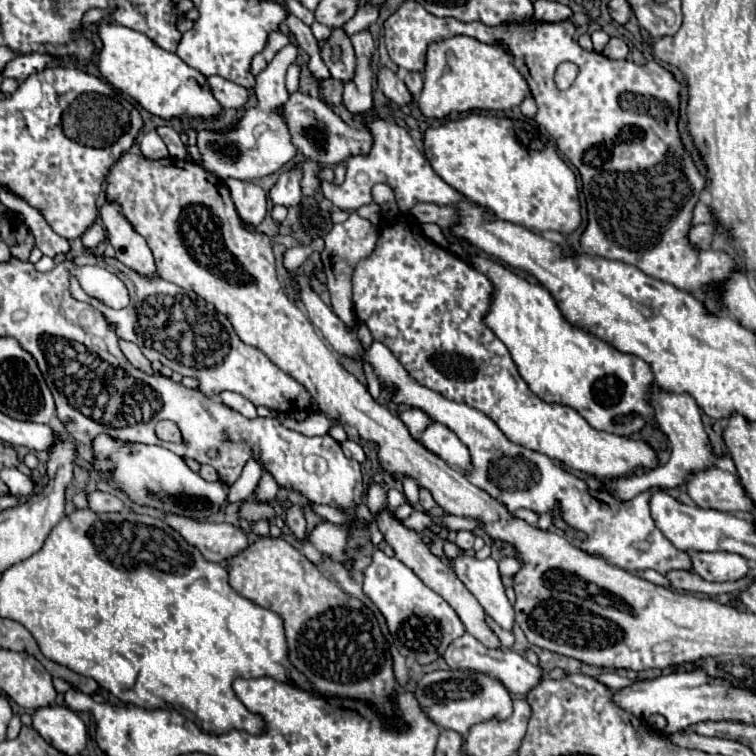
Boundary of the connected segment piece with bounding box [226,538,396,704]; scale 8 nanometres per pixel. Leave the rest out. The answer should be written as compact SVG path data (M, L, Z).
M258 538L254 544L250 544L250 548L230 556L226 566L230 574L230 586L240 596L282 616L288 642L288 660L300 674L308 678L318 694L358 698L370 704L384 704L390 700L396 686L392 674L392 656L374 614L360 600L348 596L338 584L324 578L324 574L304 554L300 554L282 538Z

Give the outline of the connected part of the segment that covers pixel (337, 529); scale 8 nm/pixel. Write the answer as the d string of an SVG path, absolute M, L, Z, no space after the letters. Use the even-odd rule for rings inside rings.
M322 522L314 528L314 532L308 536L308 540L316 546L318 552L328 554L336 560L344 560L344 546L346 546L346 530L342 526Z

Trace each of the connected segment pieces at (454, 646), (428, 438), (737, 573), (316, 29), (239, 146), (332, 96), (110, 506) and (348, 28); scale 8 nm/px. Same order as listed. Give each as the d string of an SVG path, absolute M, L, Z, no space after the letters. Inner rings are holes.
M464 634L460 636L458 640L454 640L446 654L444 654L444 660L446 664L452 668L452 670L474 670L474 672L484 672L484 674L490 674L490 676L496 676L498 680L504 682L504 686L510 690L510 692L516 692L516 694L526 694L530 692L538 682L540 682L540 668L530 664L524 656L512 652L512 650L492 650L492 648L486 648L482 642L478 642L472 634Z
M432 422L420 434L418 442L426 450L430 450L436 456L440 456L450 468L460 470L460 472L466 472L470 468L470 454L466 450L466 446L458 440L458 436L450 428L442 426L438 422Z
M694 552L690 572L708 582L736 582L748 574L748 562L738 554Z
M314 22L314 24L312 24L312 34L316 36L316 40L318 40L318 46L324 46L324 42L326 42L326 40L330 40L330 36L332 36L332 30L330 30L328 26L324 26L324 24L318 24L318 22Z
M288 44L282 48L274 60L257 75L254 92L257 105L252 110L244 110L242 120L238 122L238 128L226 134L218 132L198 132L198 148L202 152L202 166L210 170L210 174L226 178L238 178L238 180L258 180L270 174L276 174L276 170L282 170L290 160L294 160L298 148L294 146L288 130L286 118L274 114L274 108L284 104L289 99L286 89L286 68L296 60L298 48L296 44Z
M330 78L330 80L324 80L320 82L320 88L322 88L322 96L328 104L340 104L342 102L342 82Z
M92 492L88 496L88 502L90 502L90 510L94 510L96 514L104 514L104 512L122 512L126 506L120 498L108 494L108 492Z
M374 6L358 8L356 16L354 16L350 22L346 22L346 26L342 26L342 30L344 30L348 36L352 36L352 34L356 34L356 32L360 32L360 30L366 30L372 22L376 22L376 18L378 18L378 8L374 8Z

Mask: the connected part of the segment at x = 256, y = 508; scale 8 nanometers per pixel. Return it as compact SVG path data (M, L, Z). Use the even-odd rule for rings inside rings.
M250 500L240 508L240 516L248 522L258 522L258 520L274 520L276 512L268 504L256 504L254 500Z

